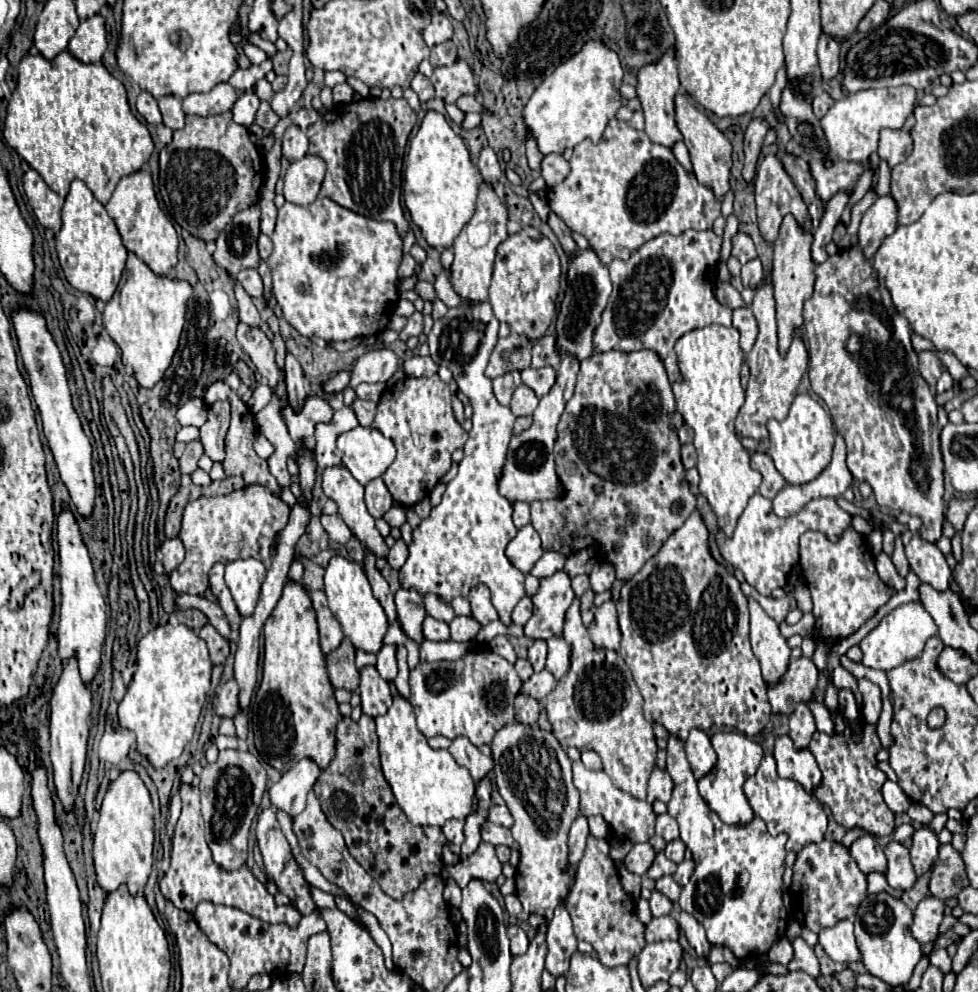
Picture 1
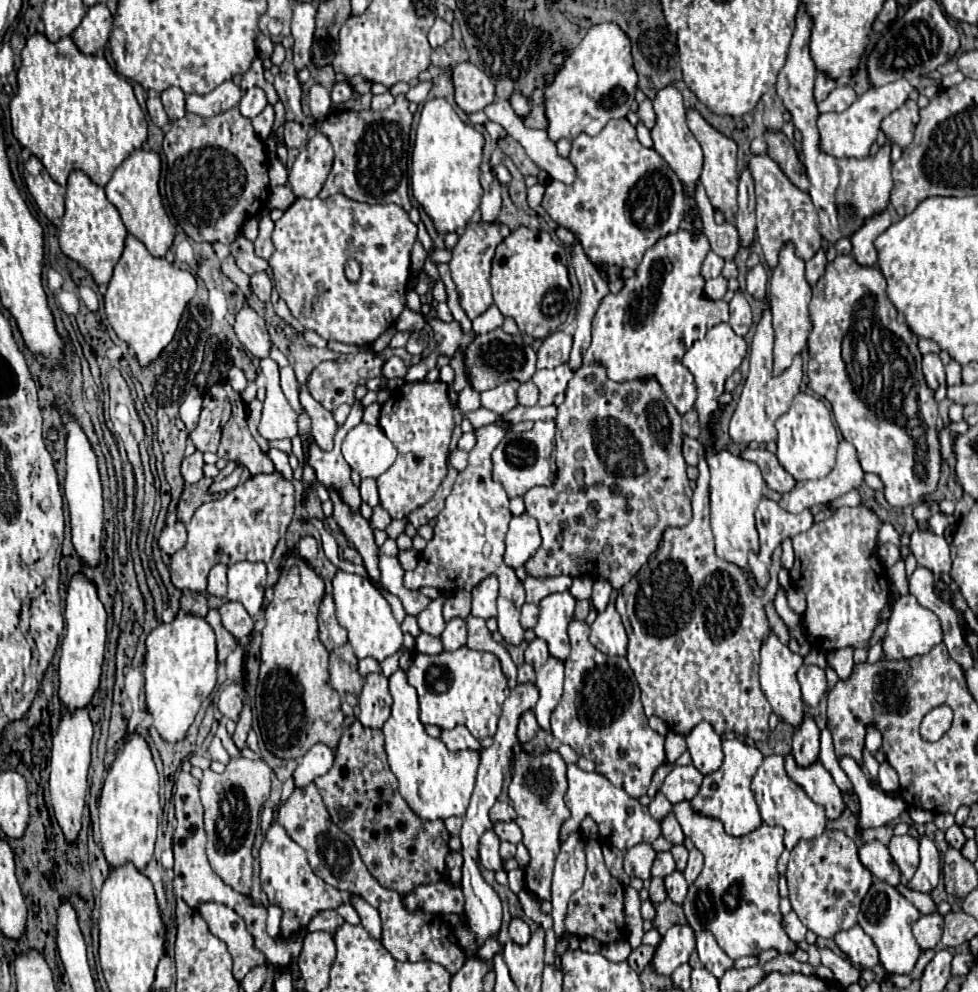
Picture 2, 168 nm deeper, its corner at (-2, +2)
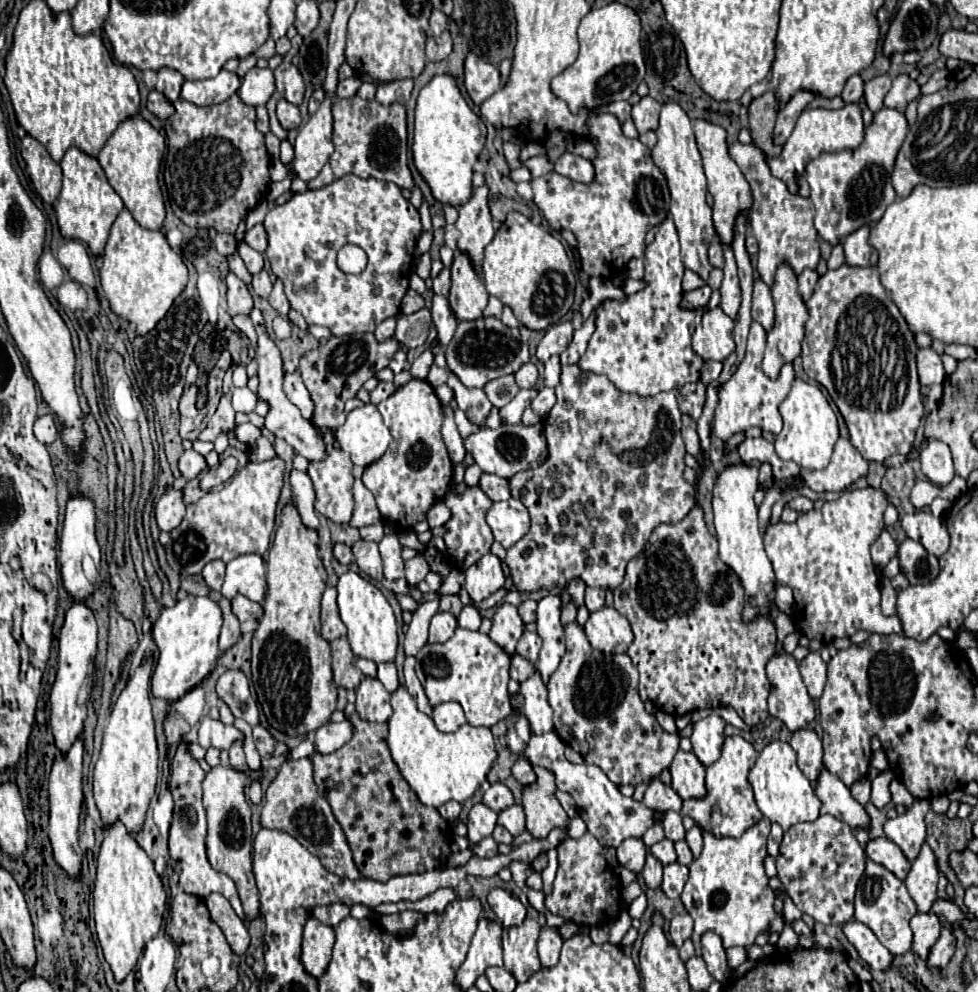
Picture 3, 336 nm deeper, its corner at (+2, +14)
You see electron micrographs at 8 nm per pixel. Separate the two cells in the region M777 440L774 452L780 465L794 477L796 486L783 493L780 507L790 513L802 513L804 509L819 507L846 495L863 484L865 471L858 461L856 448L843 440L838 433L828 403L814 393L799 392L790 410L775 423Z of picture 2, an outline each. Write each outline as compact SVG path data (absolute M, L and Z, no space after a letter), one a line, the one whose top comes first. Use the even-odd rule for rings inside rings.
M799 392L794 397L790 410L775 423L777 440L774 452L780 465L795 481L814 480L827 477L835 467L839 440L837 426L828 403L814 393Z
M839 440L839 446L837 449L837 460L835 467L832 471L828 473L827 477L821 477L820 479L814 480L804 480L796 482L796 486L788 491L788 493L783 493L781 501L779 501L780 507L790 513L802 513L804 509L811 509L811 507L819 507L819 505L824 505L824 503L829 503L846 495L853 489L859 489L863 484L865 471L863 471L860 466L860 461L858 461L856 448L848 443L848 441Z

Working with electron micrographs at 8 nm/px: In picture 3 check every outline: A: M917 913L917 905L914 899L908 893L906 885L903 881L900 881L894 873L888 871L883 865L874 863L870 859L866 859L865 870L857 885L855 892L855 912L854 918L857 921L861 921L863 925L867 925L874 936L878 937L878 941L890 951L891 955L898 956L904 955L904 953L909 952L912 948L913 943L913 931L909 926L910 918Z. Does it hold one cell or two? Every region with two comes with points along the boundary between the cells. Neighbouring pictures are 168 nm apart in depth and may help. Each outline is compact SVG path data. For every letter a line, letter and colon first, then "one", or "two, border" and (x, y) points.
A: one

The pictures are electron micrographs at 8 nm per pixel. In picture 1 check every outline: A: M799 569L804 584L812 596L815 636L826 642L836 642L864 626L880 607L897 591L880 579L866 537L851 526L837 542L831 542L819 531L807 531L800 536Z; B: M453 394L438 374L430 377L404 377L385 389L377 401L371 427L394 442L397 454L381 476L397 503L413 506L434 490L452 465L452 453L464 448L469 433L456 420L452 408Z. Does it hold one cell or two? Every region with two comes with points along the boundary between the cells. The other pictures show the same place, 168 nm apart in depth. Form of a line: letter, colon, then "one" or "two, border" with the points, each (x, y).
A: one
B: one

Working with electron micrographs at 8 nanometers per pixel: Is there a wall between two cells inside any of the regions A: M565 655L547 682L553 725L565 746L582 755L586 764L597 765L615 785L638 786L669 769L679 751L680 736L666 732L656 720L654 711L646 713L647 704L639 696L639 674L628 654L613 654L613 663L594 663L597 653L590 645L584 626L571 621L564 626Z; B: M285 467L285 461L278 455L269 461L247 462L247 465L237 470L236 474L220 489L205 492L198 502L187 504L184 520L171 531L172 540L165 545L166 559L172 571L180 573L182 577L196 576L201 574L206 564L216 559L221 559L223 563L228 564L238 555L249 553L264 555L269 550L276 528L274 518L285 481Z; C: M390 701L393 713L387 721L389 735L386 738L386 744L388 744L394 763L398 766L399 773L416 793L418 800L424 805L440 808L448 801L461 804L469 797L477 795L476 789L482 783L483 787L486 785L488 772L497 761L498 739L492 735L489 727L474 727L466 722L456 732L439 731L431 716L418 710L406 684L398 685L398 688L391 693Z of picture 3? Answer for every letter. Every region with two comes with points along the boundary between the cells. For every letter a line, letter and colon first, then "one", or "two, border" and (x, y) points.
A: one
B: one
C: one

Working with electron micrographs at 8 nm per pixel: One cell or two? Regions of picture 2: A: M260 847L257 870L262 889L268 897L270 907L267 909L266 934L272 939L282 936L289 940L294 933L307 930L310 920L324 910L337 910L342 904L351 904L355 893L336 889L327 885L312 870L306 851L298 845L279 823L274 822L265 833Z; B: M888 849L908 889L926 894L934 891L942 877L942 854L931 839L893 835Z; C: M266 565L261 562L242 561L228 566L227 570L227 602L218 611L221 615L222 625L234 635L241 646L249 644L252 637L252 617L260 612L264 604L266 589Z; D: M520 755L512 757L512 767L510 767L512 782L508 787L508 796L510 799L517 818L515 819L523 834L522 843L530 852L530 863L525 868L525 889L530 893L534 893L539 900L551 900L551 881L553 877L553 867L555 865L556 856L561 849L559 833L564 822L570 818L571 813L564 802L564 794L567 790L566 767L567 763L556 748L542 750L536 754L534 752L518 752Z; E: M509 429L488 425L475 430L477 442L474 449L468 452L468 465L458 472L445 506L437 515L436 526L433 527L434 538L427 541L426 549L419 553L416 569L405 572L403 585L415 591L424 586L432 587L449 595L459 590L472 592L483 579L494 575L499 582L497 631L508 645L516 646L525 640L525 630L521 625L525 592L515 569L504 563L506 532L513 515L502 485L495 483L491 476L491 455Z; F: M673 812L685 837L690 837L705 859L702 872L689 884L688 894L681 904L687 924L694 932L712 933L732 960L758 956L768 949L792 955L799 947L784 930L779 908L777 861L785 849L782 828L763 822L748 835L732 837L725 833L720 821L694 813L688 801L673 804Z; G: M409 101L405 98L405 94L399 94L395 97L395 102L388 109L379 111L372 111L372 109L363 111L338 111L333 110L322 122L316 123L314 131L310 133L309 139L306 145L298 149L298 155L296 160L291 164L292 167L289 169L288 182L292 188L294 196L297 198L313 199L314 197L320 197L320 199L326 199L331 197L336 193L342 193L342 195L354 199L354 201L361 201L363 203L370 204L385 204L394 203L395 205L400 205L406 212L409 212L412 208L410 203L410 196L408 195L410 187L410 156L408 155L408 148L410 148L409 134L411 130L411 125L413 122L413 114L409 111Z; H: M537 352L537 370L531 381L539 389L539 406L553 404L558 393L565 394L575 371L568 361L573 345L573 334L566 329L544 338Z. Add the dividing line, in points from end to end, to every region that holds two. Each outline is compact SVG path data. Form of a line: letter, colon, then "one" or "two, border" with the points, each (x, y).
A: two, border (270, 906), (274, 905), (281, 913), (278, 929), (279, 935)
B: two, border (919, 839), (919, 863), (913, 875), (905, 882)
C: two, border (227, 601), (239, 602), (251, 617)
D: one
E: one
F: one
G: two, border (315, 129), (327, 138), (333, 151), (331, 168), (319, 193), (316, 195)
H: two, border (567, 362), (557, 364), (552, 368), (540, 368), (537, 370)

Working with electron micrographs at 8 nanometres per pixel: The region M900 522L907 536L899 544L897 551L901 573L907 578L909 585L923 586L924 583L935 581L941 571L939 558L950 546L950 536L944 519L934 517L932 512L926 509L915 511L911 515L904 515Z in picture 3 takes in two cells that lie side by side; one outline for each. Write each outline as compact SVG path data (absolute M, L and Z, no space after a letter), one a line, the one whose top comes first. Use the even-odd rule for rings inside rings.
M927 509L904 515L900 522L907 538L920 543L931 556L940 558L949 549L950 536L944 519L934 517Z
M906 538L898 546L901 573L907 578L909 585L920 585L935 581L941 567L939 558L926 552L924 546L913 539Z

